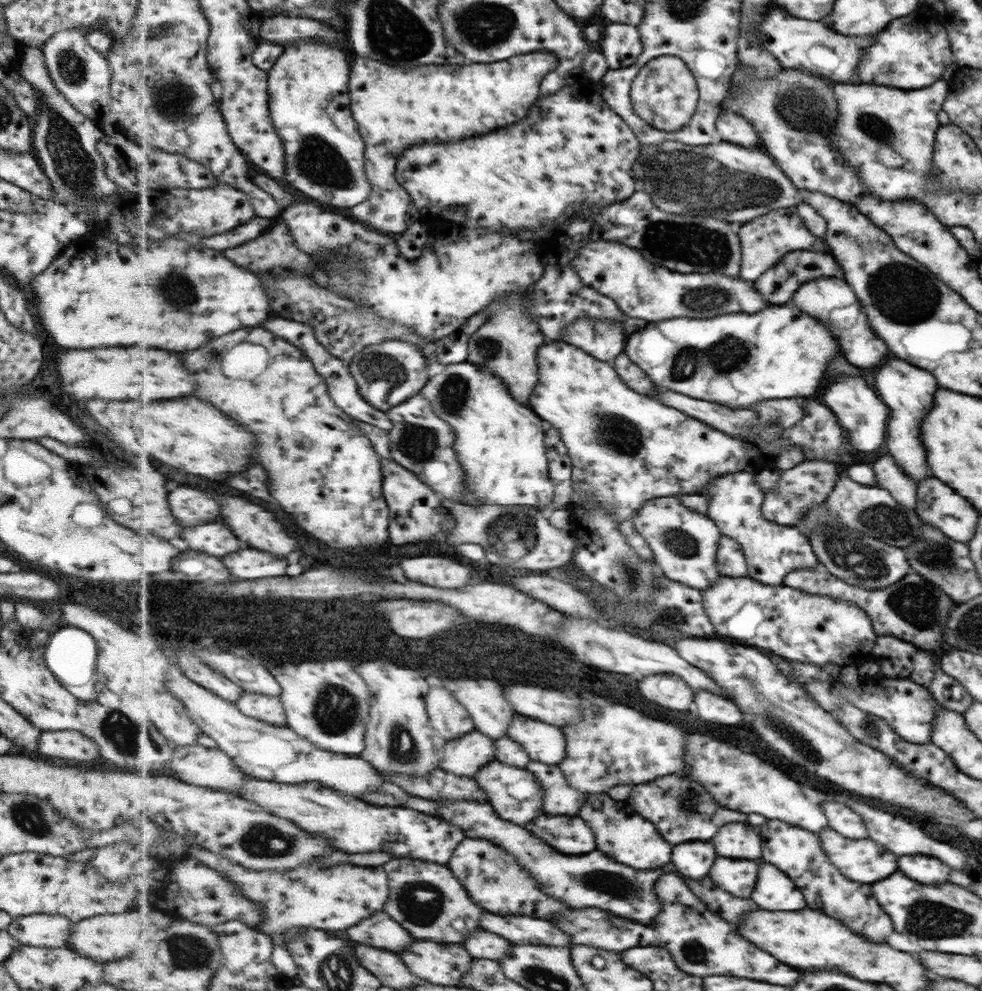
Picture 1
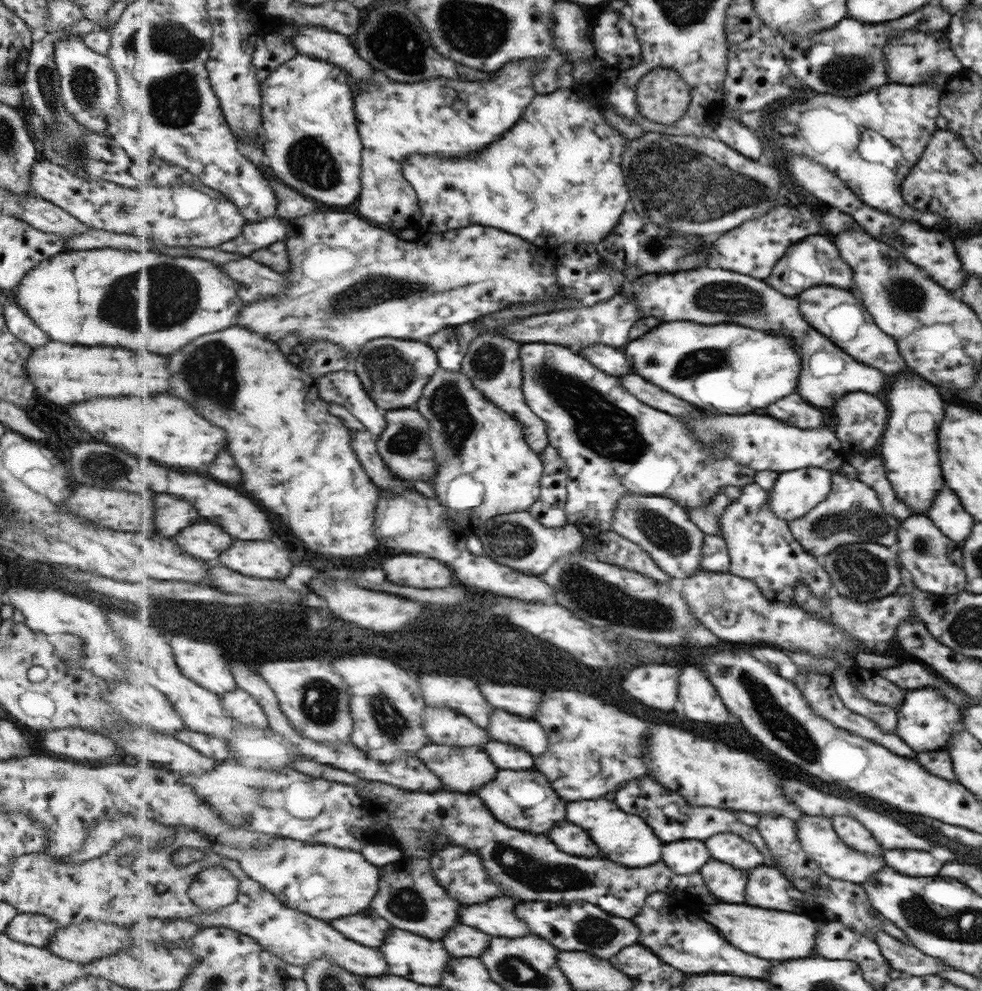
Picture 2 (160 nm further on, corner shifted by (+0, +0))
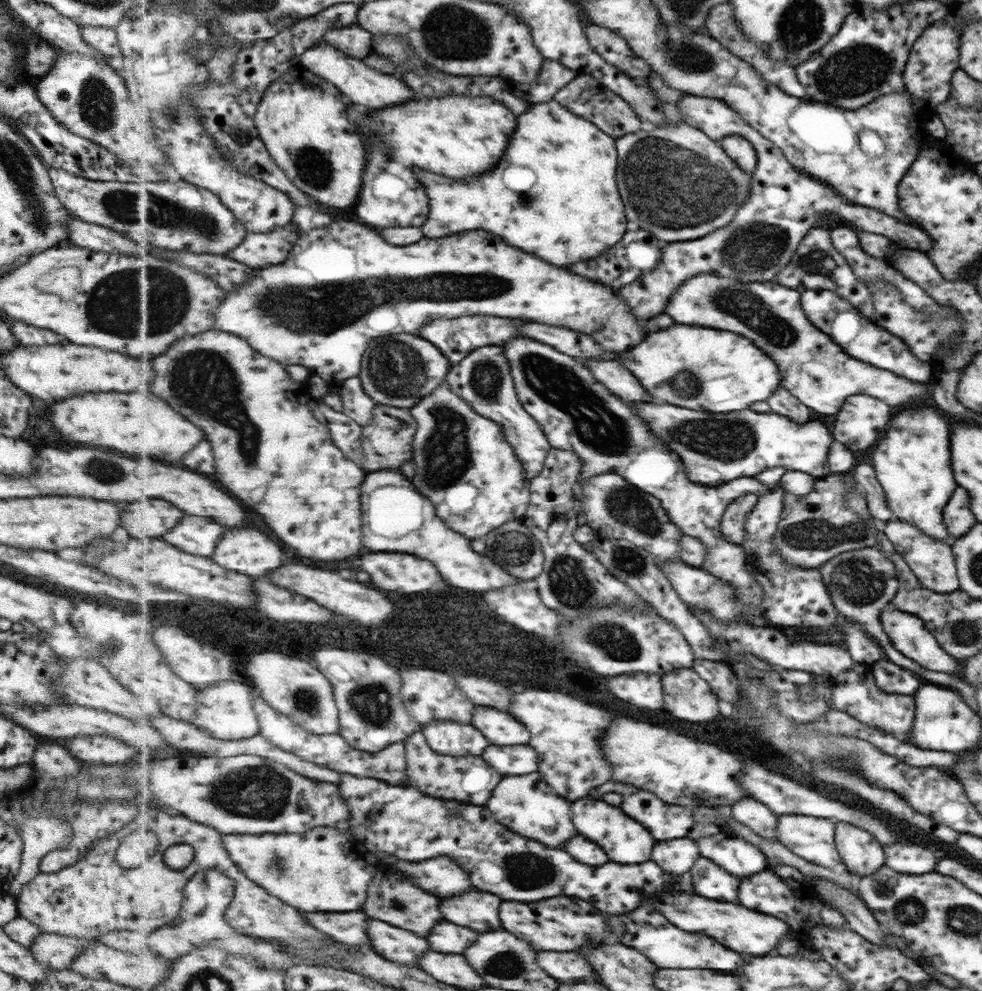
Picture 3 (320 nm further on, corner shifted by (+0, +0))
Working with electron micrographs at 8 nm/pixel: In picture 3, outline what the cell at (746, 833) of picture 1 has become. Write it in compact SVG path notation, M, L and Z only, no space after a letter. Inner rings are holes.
M715 834L697 840L697 844L705 858L715 860L715 864L727 868L727 872L735 876L753 876L767 868L765 854L737 836L729 838L727 834Z

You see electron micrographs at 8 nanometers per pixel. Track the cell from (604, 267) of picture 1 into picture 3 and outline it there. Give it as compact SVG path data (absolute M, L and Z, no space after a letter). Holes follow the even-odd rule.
M705 274L683 284L683 288L679 288L679 296L675 296L672 300L665 313L679 324L695 324L695 326L727 330L752 340L778 364L782 386L789 389L807 409L815 413L836 414L851 395L867 395L895 408L909 408L911 404L923 404L929 400L929 388L925 383L917 384L915 381L905 380L905 377L889 372L887 369L875 368L874 365L849 356L830 336L827 336L827 333L812 325L803 312L802 292L798 290L773 281L743 282L715 274Z

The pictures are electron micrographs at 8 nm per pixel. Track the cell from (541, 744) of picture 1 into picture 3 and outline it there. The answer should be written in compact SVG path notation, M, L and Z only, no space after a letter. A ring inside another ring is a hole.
M477 705L472 722L495 746L531 744L532 734L513 715L497 708Z

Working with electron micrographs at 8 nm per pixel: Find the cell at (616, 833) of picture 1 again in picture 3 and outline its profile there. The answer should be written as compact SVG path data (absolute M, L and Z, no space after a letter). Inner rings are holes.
M585 797L577 800L573 804L573 822L583 836L595 840L611 856L611 860L621 864L641 864L651 860L653 846L657 844L657 840L649 834L649 830L643 824L629 818L620 806L612 806L602 799Z

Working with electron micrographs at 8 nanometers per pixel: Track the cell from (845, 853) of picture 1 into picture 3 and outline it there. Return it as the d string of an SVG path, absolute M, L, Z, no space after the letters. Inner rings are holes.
M780 815L778 840L803 860L836 871L843 864L835 848L834 827L835 823L825 818Z

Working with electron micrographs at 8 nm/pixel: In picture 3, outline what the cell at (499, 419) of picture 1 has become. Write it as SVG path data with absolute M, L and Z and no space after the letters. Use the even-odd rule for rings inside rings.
M448 382L441 384L427 400L421 400L410 413L418 424L414 436L415 476L412 480L415 488L431 499L437 514L451 530L465 534L467 538L479 538L507 522L523 518L531 502L531 480L526 480L526 470L511 443L507 442L500 424L475 412L473 406L451 390Z

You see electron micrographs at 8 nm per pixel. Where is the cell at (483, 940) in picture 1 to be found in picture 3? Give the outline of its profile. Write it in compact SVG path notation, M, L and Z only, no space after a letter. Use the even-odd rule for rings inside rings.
M443 920L431 931L426 939L431 949L443 954L464 954L465 950L478 939L480 932L450 921Z

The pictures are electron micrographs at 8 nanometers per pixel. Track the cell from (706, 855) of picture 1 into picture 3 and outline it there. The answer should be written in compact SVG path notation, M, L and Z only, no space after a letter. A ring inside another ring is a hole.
M667 840L659 842L653 852L653 860L667 872L685 874L691 870L701 856L697 844L693 840Z

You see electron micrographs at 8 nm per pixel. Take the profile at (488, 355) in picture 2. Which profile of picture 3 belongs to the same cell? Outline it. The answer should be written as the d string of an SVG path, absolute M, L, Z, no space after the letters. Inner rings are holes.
M491 345L475 349L465 360L458 362L450 370L447 382L451 390L466 400L475 412L495 421L503 427L507 442L511 443L526 470L526 480L533 480L542 474L546 467L546 458L550 454L552 444L543 430L542 424L531 416L518 397L514 375L511 372L510 360L505 356L501 346Z

